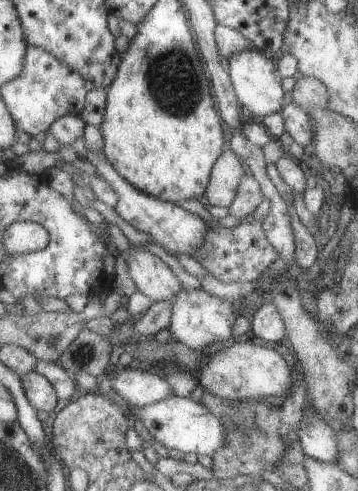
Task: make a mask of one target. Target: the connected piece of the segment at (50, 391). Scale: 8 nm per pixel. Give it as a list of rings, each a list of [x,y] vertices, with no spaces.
[[[34,371],[29,372],[26,376],[21,376],[21,380],[30,403],[37,410],[48,414],[54,412],[60,399],[57,396],[56,388],[46,376]]]

